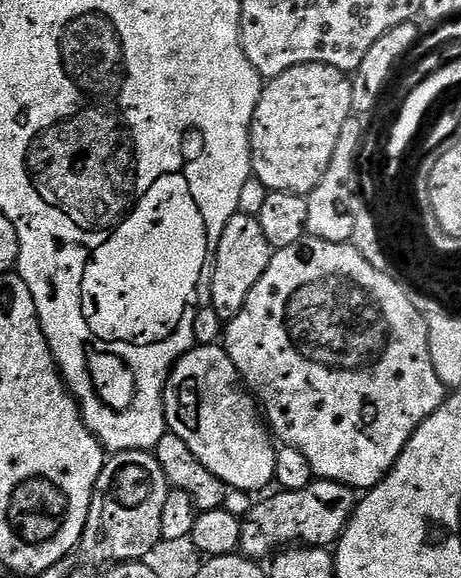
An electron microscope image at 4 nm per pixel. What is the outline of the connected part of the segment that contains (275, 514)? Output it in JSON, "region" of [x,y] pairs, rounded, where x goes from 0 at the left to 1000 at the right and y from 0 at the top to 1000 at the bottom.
{"region":[[[690,827],[677,830],[670,841],[662,841],[662,848],[605,848],[599,853],[599,858],[566,867],[536,894],[525,894],[518,948],[525,960],[540,969],[568,971],[568,962],[586,964],[603,957],[610,945],[640,945],[651,936],[679,948],[725,943],[753,915],[753,905],[761,901],[774,870],[772,853],[751,837]]]}

